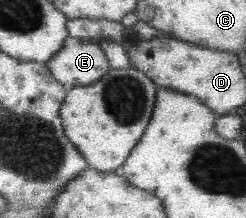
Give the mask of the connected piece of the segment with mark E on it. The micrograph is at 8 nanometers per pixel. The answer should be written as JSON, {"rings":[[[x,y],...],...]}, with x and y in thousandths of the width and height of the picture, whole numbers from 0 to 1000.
{"rings":[[[313,170],[272,179],[264,216],[191,294],[276,417],[390,385],[451,317],[407,202]]]}

